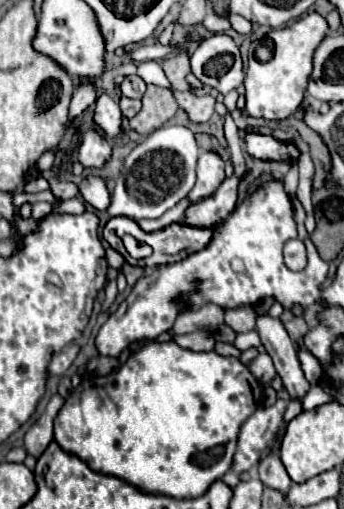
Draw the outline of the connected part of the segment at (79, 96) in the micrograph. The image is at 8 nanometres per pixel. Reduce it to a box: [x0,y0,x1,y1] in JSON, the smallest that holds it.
[67,82,97,124]

